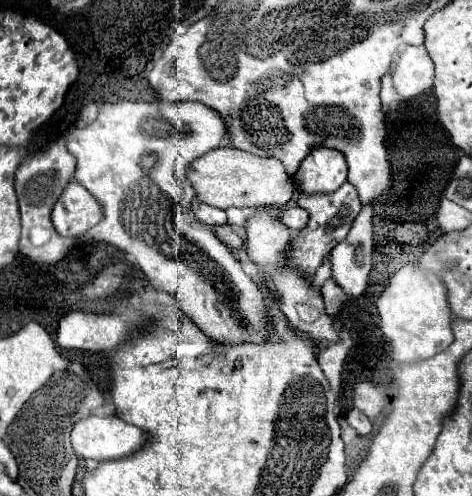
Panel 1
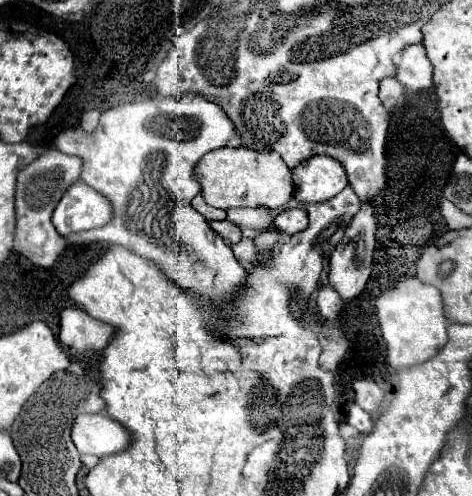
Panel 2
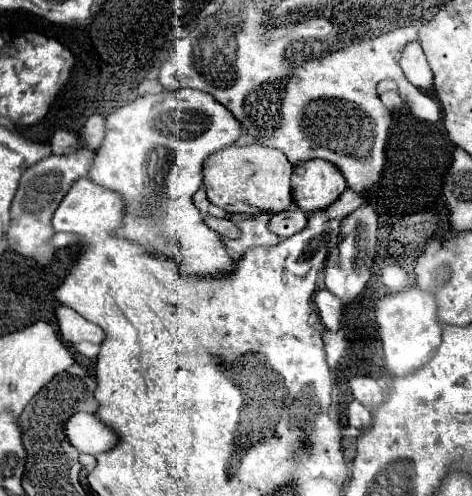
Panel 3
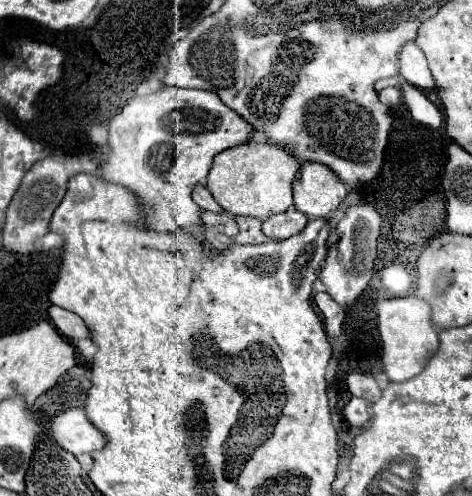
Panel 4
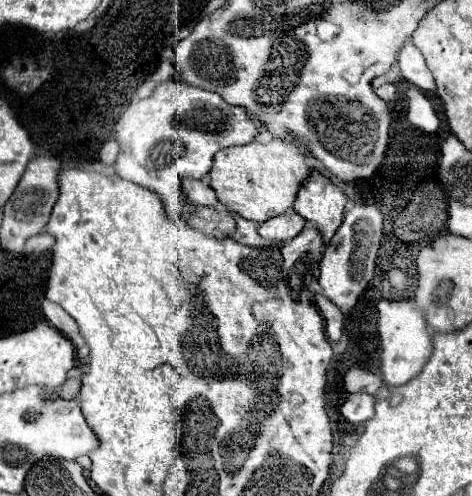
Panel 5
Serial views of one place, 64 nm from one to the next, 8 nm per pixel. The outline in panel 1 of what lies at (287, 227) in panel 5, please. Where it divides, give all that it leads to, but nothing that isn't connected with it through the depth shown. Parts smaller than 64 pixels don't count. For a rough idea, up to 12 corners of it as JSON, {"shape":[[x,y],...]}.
{"shape":[[300,206],[282,210],[282,222],[292,230],[308,224],[308,212]]}

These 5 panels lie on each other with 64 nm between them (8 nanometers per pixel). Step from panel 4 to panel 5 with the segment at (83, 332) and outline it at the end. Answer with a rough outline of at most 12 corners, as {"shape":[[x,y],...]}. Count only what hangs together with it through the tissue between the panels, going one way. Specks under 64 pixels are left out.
{"shape":[[42,302],[48,318],[64,336],[78,332],[76,322],[58,304]]}

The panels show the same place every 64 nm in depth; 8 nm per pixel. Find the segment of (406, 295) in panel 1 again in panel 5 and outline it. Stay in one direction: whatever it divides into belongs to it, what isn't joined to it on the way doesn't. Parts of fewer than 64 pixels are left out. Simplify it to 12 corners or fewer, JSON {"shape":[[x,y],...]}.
{"shape":[[378,302],[382,374],[400,386],[432,354],[424,312]]}

